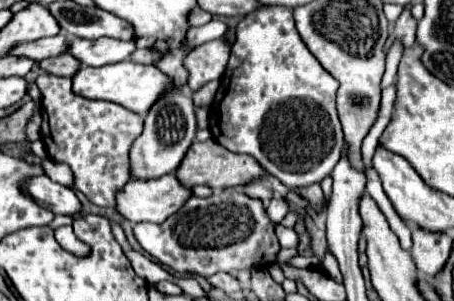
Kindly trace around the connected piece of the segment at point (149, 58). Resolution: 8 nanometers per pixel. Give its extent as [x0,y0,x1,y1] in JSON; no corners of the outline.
[131,49,160,64]

